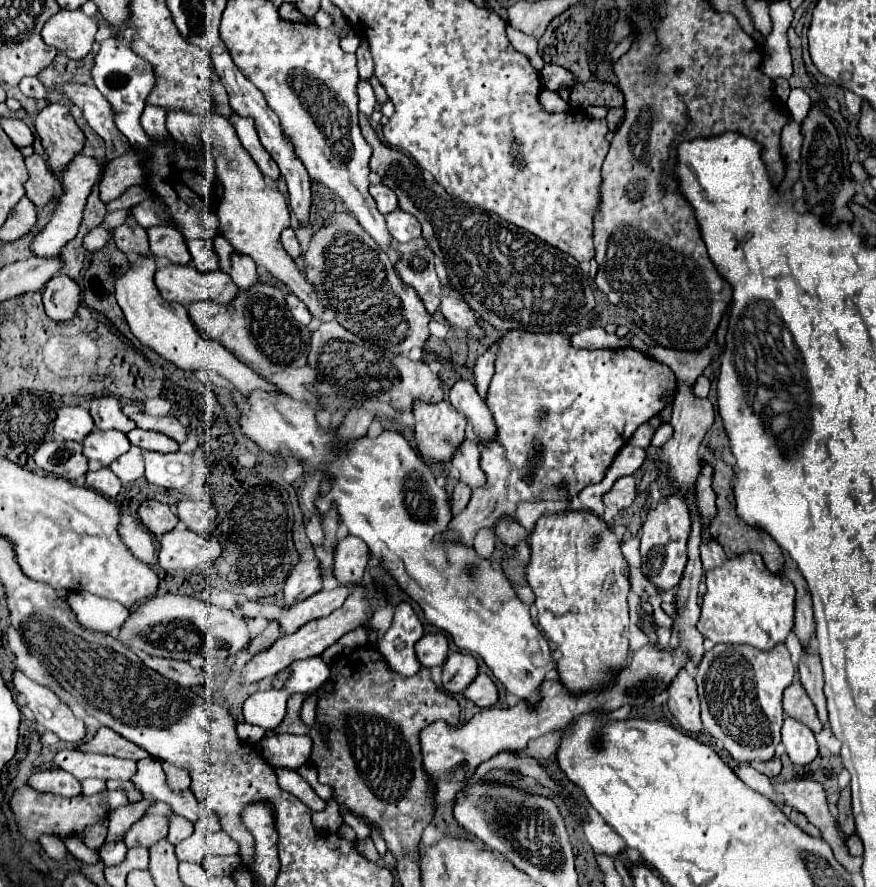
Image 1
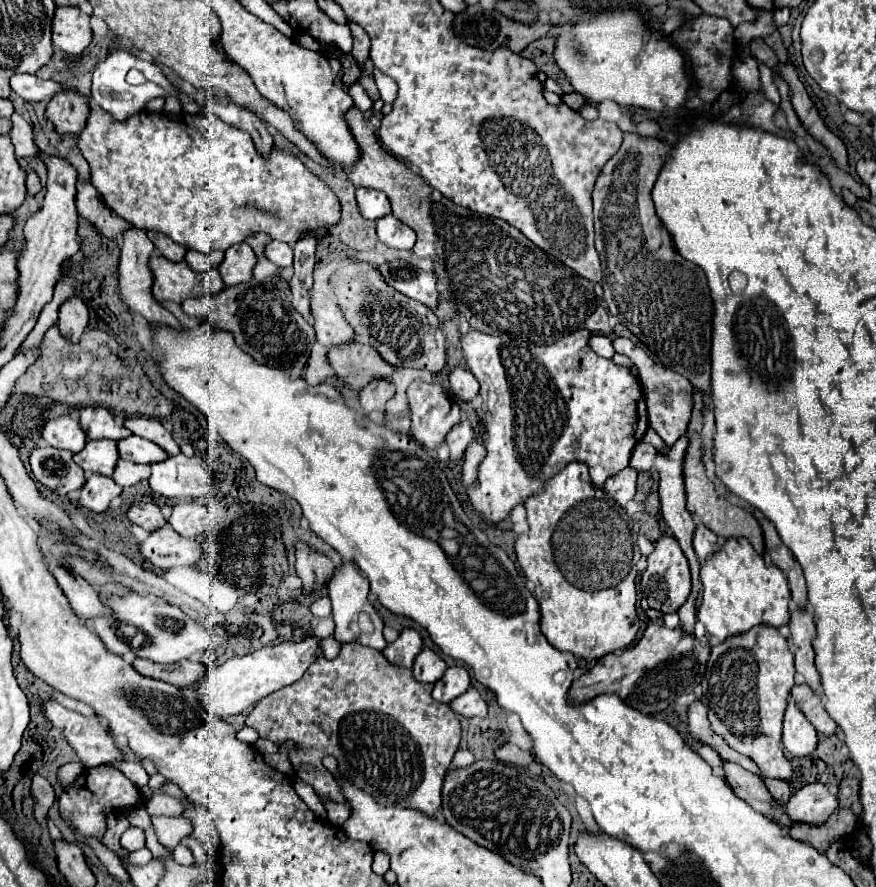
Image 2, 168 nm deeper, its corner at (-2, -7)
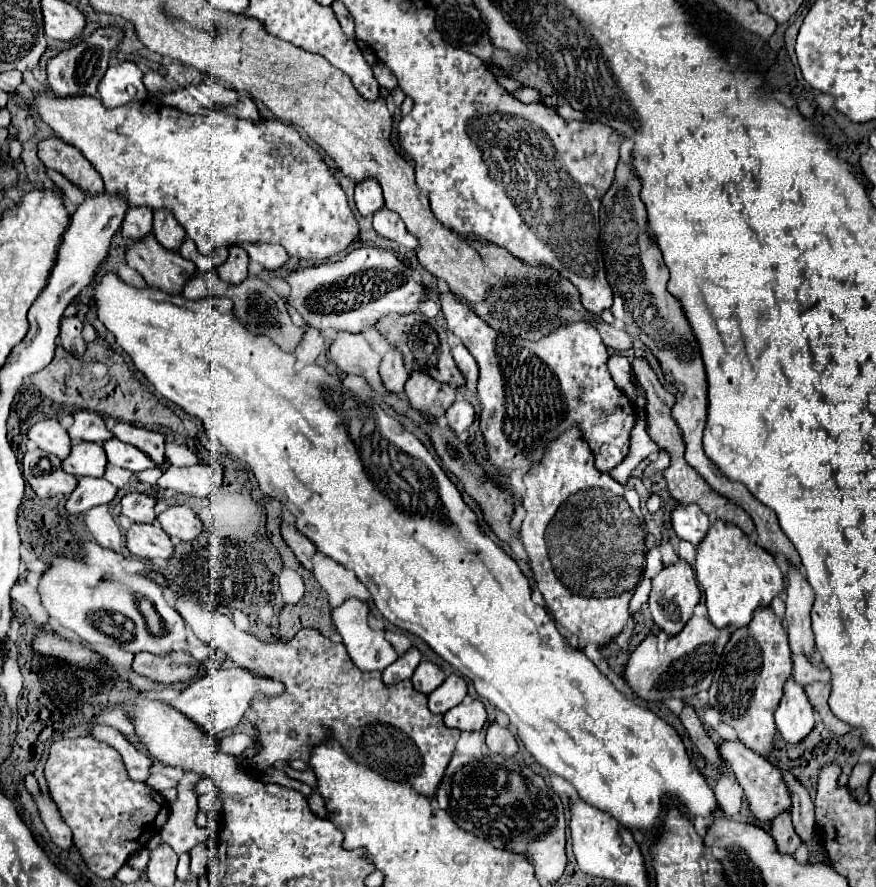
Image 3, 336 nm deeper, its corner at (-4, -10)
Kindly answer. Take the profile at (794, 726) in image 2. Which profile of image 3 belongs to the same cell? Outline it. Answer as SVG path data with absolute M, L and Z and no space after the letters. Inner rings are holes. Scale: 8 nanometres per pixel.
M793 678L785 682L783 698L775 710L775 724L783 740L791 744L801 742L813 730L813 706L805 696L803 686L799 686Z

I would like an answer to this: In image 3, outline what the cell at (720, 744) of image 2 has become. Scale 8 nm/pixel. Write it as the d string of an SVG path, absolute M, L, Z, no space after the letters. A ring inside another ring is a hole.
M725 742L723 748L721 748L721 754L731 764L731 768L733 768L735 776L737 776L737 782L745 790L745 798L747 798L747 802L751 806L751 812L761 822L771 824L781 812L791 812L791 790L789 790L787 782L783 780L783 774L779 772L779 768L771 766L759 754L747 750L741 742Z

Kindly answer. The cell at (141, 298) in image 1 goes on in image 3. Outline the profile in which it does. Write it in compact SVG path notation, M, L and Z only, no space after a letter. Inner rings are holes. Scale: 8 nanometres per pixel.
M129 208L121 224L121 234L129 242L139 240L151 232L151 222L153 222L153 212L149 208Z

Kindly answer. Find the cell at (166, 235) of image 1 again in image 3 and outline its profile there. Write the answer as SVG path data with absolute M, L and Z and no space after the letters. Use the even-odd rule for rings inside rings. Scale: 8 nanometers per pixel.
M167 208L153 210L153 232L155 238L169 250L179 250L181 240L185 238L183 226L175 220L171 210Z

